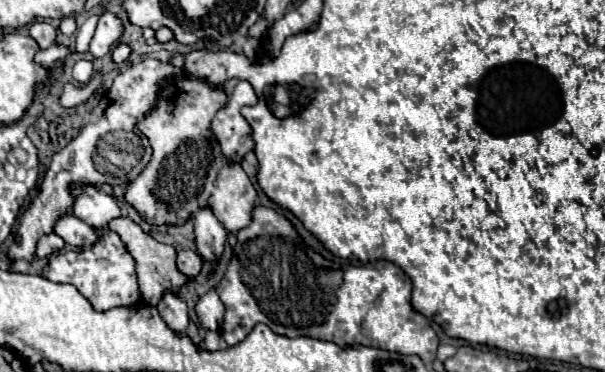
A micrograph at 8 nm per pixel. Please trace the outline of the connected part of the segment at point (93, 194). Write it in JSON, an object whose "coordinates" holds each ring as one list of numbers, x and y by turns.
{"coordinates":[[77,186,73,192,73,214,93,228,107,228,107,222,121,216,121,210,113,196,101,192,97,186]]}

